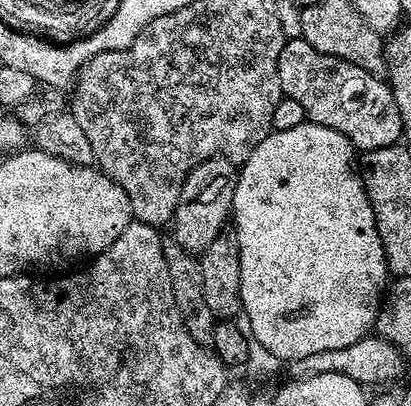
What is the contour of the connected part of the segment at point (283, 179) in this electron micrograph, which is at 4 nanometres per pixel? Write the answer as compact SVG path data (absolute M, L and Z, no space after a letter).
M306 122L295 125L295 129L270 131L268 137L245 158L237 173L237 188L233 198L232 226L235 228L239 245L239 261L241 262L241 305L251 317L251 328L259 345L267 349L269 354L279 361L292 361L311 357L311 353L324 353L326 349L343 349L347 345L355 345L355 341L364 339L374 330L377 314L381 312L383 296L387 291L387 268L385 250L379 237L379 229L375 225L375 213L371 209L371 201L365 195L365 186L361 183L360 174L355 173L355 148L343 133L335 129L327 129L327 125Z

